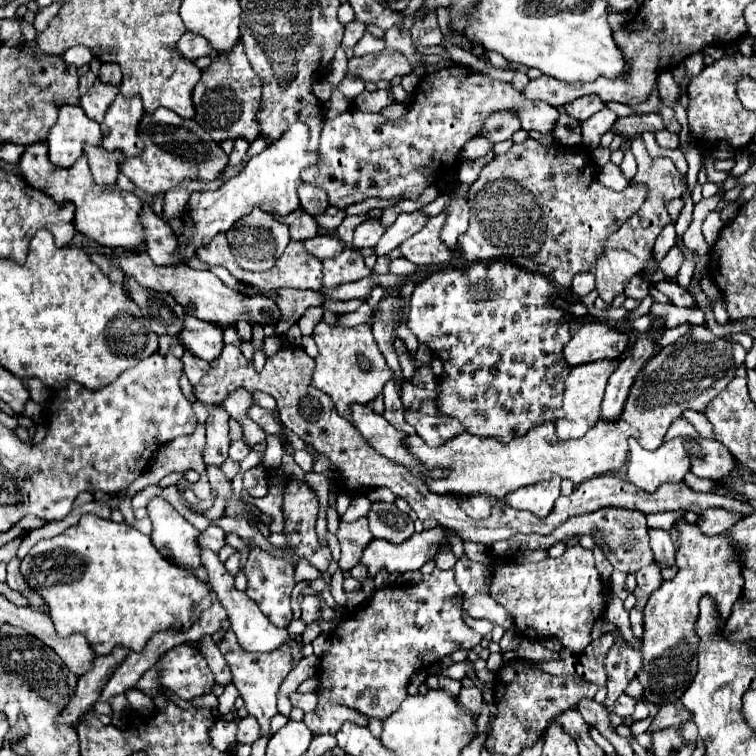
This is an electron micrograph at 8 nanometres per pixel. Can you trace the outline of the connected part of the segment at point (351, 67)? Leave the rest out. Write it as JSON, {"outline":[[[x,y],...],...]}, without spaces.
{"outline":[[[386,48],[378,54],[366,54],[362,58],[348,60],[348,74],[360,76],[362,80],[378,82],[378,80],[392,80],[396,76],[406,76],[414,70],[410,60],[398,50]]]}

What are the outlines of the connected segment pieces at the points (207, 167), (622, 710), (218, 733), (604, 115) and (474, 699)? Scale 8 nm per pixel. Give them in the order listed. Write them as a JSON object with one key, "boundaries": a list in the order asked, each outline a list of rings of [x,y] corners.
{"boundaries":[[[[160,108],[152,116],[146,114],[142,118],[140,138],[146,142],[144,154],[140,158],[128,158],[120,164],[120,170],[136,184],[140,192],[146,194],[166,194],[170,188],[188,178],[216,180],[228,164],[228,154],[196,120],[184,120],[168,108]]],[[[622,694],[620,702],[616,702],[616,710],[614,712],[628,718],[628,716],[634,714],[634,706],[636,706],[636,700],[632,696],[628,696],[628,694]]],[[[216,720],[212,726],[212,746],[216,746],[218,750],[226,752],[228,748],[232,748],[236,744],[236,730],[238,724],[236,722],[226,722],[226,720]]],[[[604,108],[600,110],[596,116],[588,118],[582,122],[582,140],[588,148],[596,148],[602,134],[612,126],[612,122],[616,122],[618,116],[616,112],[612,112],[610,108]]],[[[478,686],[462,688],[458,696],[460,696],[460,702],[462,702],[462,708],[472,710],[472,712],[478,714],[478,710],[482,708],[482,690]]]]}

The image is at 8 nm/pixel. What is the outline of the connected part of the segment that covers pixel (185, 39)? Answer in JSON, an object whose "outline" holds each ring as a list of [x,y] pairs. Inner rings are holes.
{"outline":[[[184,32],[180,36],[180,40],[176,42],[176,50],[188,60],[196,60],[200,56],[210,56],[212,54],[212,50],[208,50],[208,42],[204,42],[204,38],[200,38],[192,32]]]}

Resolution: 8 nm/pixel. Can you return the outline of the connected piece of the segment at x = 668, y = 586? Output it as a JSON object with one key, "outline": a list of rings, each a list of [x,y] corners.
{"outline":[[[686,520],[676,522],[678,530],[678,550],[676,550],[676,566],[678,574],[672,580],[664,580],[662,586],[650,594],[648,604],[644,608],[644,638],[642,638],[642,668],[638,672],[638,680],[646,688],[646,700],[662,706],[668,702],[676,702],[682,696],[682,688],[678,680],[692,680],[696,676],[698,666],[698,634],[694,624],[698,620],[698,602],[708,592],[720,608],[724,618],[730,616],[732,604],[742,596],[744,578],[742,578],[742,556],[740,548],[732,544],[728,534],[706,536],[700,532],[696,524],[688,524]]]}

